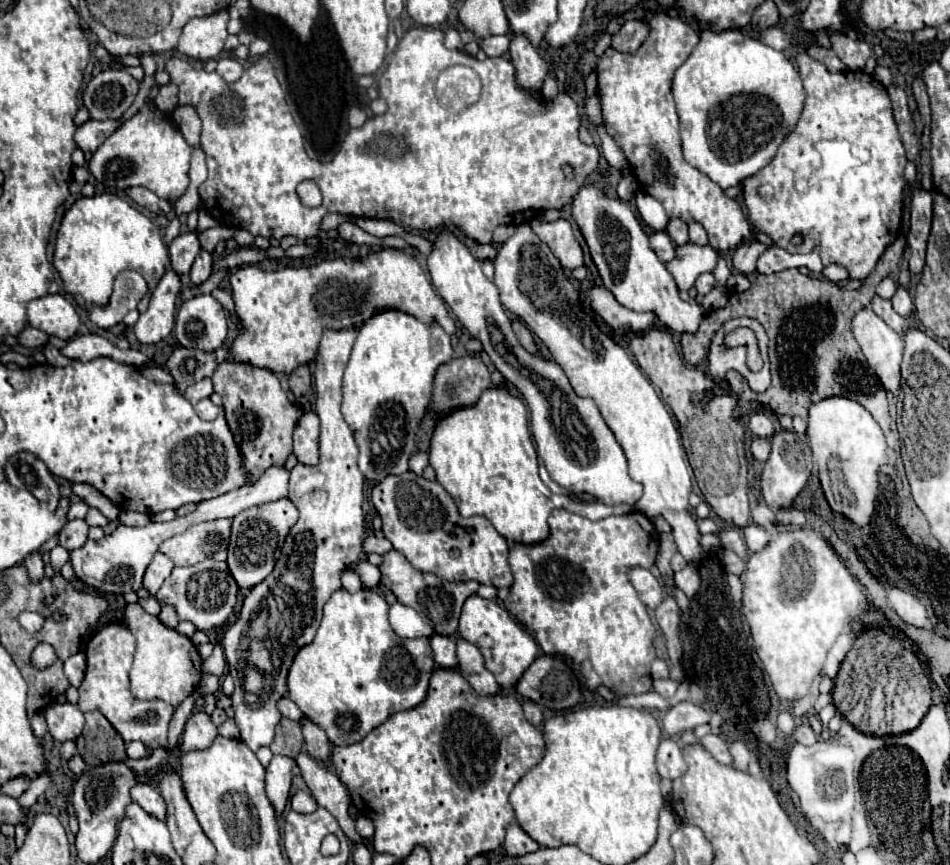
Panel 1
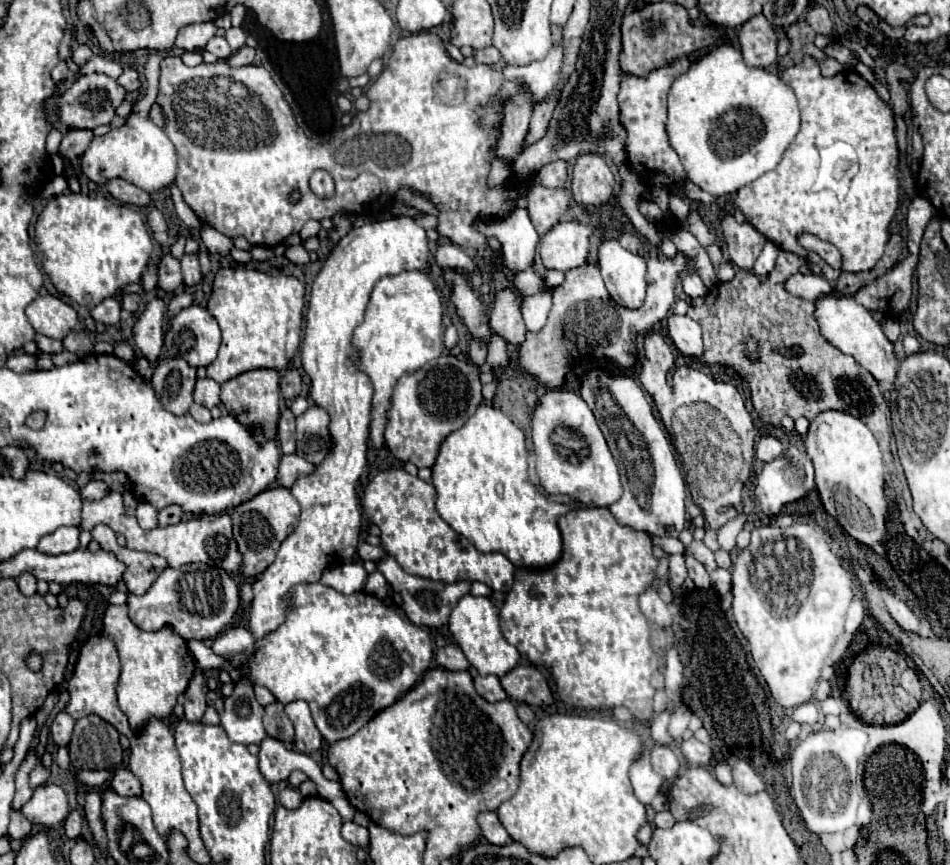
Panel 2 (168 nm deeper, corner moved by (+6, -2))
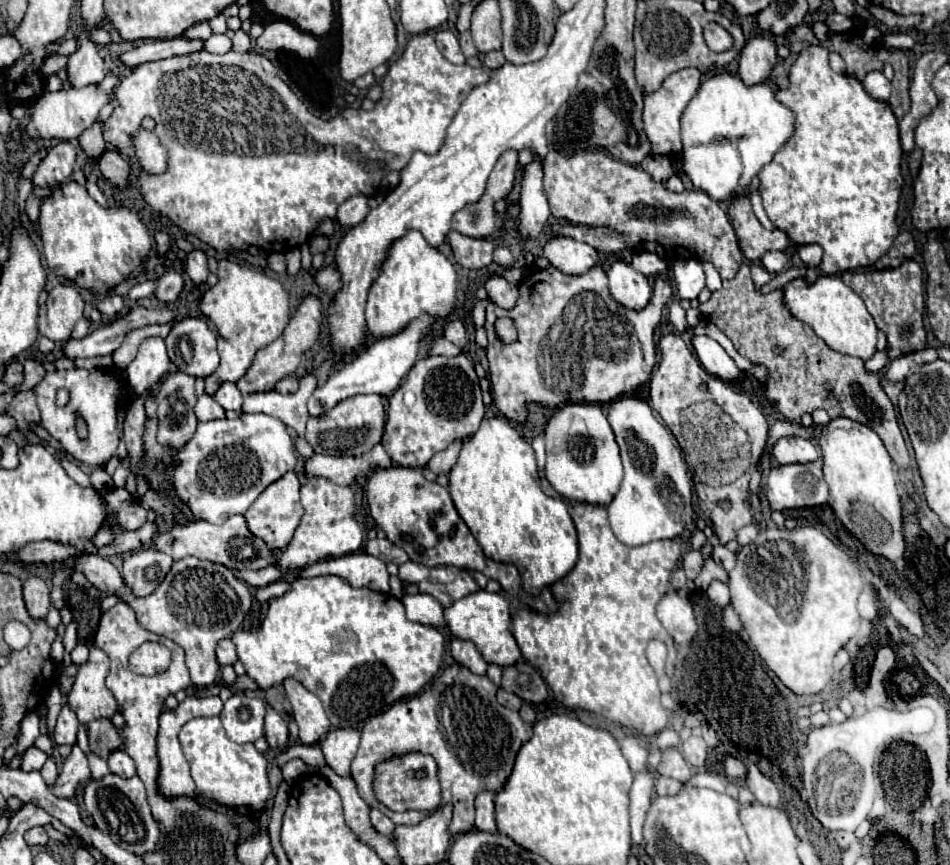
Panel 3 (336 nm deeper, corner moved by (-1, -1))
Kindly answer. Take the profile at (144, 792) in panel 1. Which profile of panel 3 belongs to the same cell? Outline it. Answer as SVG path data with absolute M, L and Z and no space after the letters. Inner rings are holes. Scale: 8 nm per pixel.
M115 749L109 759L109 769L115 773L115 775L121 775L121 777L133 777L137 771L135 771L135 763L133 759L123 751L123 749Z

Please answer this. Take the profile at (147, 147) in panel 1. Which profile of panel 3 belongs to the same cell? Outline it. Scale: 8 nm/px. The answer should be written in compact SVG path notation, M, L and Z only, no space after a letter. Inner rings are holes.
M141 129L139 135L135 137L135 149L141 161L141 167L147 173L163 173L167 169L167 151L159 143L155 133Z

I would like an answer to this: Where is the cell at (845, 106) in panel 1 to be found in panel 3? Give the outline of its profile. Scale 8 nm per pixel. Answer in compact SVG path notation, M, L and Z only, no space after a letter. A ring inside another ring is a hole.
M807 47L799 53L789 73L789 87L777 91L777 101L793 109L795 131L773 155L773 161L759 171L759 191L767 217L775 227L783 229L795 245L817 243L823 249L819 269L827 275L873 265L891 249L899 233L895 213L903 185L903 151L897 119L891 107L869 97L859 79L831 71L829 51L823 47Z

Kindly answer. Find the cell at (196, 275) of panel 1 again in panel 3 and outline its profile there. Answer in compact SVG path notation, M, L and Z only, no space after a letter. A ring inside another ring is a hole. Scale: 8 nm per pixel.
M195 249L187 255L187 261L185 261L185 271L187 275L191 277L191 281L195 285L201 285L207 281L207 275L209 275L209 269L207 269L207 257L203 251Z

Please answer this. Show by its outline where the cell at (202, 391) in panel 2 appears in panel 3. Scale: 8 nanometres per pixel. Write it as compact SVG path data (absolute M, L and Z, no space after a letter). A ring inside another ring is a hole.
M223 383L219 387L219 391L215 393L215 401L227 409L227 411L237 411L241 413L241 405L243 405L243 395L239 393L235 383Z

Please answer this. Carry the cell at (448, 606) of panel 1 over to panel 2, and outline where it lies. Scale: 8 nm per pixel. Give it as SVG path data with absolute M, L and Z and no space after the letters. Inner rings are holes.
M394 556L382 558L382 562L376 562L376 568L384 574L390 588L402 596L402 610L404 610L406 618L410 622L414 622L416 626L424 626L424 628L446 626L448 618L450 618L450 610L456 606L456 602L462 596L466 596L470 592L470 582L468 580L462 580L462 582L456 582L456 584L444 584L444 582L434 582L434 580L426 580L426 578L420 578L420 576L406 574L398 566Z

